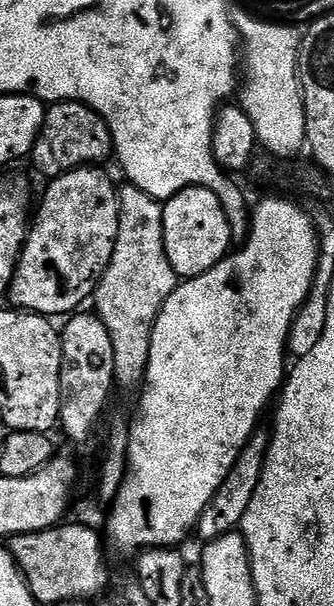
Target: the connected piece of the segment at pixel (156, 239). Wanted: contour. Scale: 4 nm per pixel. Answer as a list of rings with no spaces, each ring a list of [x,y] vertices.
[[[123,186],[118,204],[118,236],[112,253],[112,261],[94,290],[92,303],[95,303],[96,314],[104,321],[108,329],[108,337],[112,337],[112,353],[114,354],[114,378],[117,386],[137,388],[143,382],[146,366],[150,363],[150,338],[158,320],[160,309],[168,301],[168,297],[177,289],[180,277],[172,269],[168,261],[168,253],[164,249],[164,229],[162,228],[163,204],[138,187]]]

